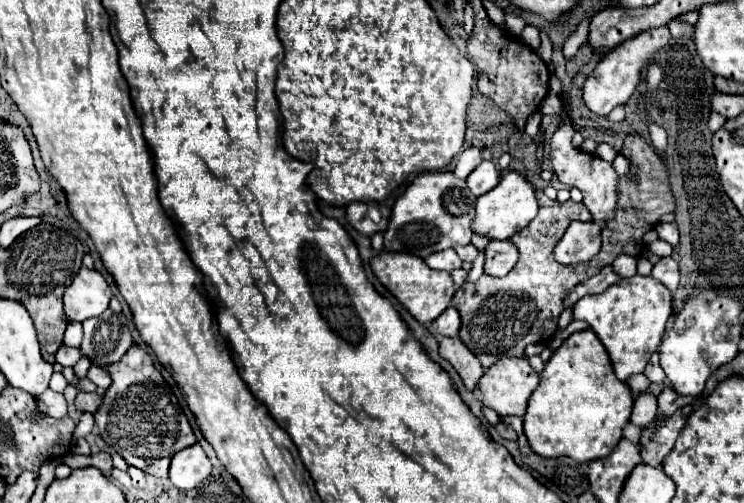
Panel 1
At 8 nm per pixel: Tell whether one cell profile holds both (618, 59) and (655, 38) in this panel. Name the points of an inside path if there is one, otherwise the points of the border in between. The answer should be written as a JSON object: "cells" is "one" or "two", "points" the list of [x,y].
{"cells":"one","points":[[639,50]]}

